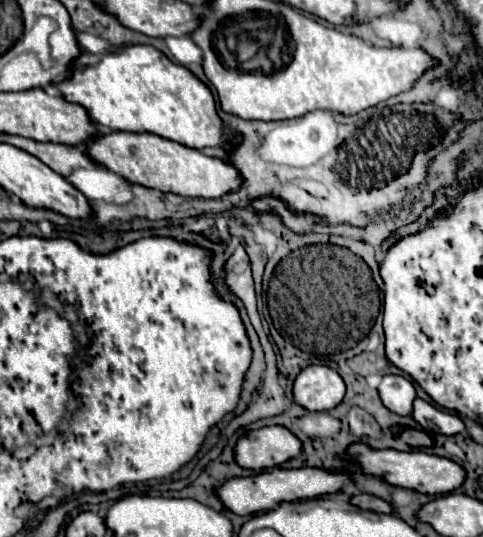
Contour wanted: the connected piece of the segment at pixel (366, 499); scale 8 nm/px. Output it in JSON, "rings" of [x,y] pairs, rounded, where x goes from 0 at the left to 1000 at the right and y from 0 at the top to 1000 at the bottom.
{"rings":[[[733,920],[725,927],[725,935],[741,946],[754,946],[754,950],[774,950],[774,953],[795,953],[795,957],[812,953],[812,942],[803,935],[795,935],[783,924],[770,924],[770,920]]]}

